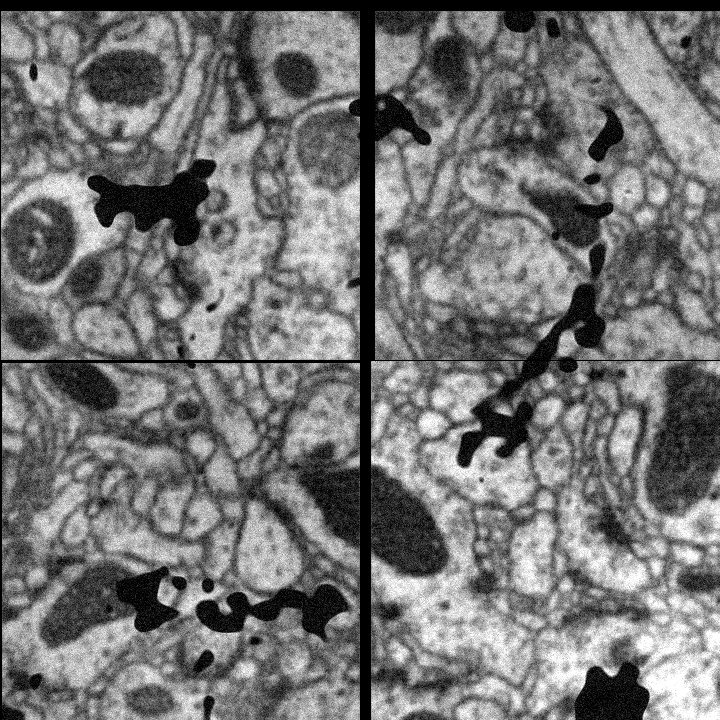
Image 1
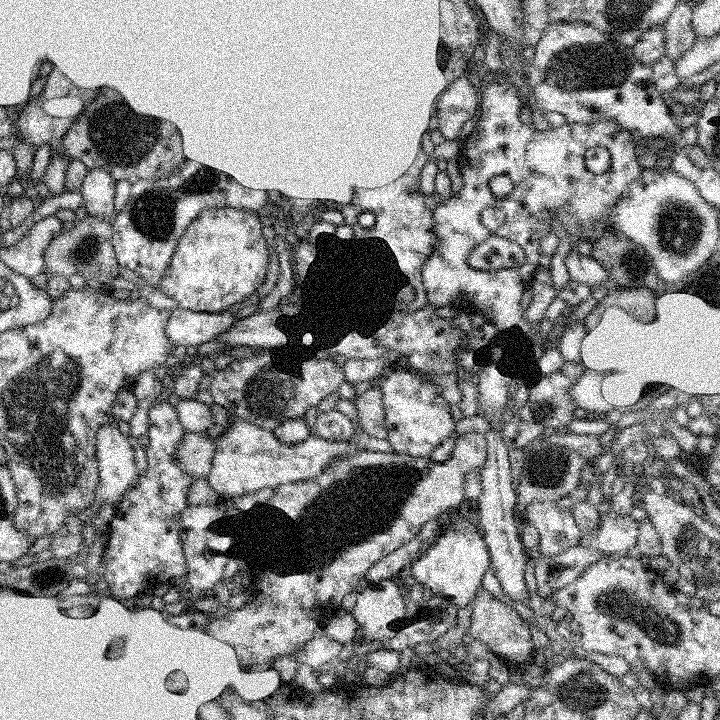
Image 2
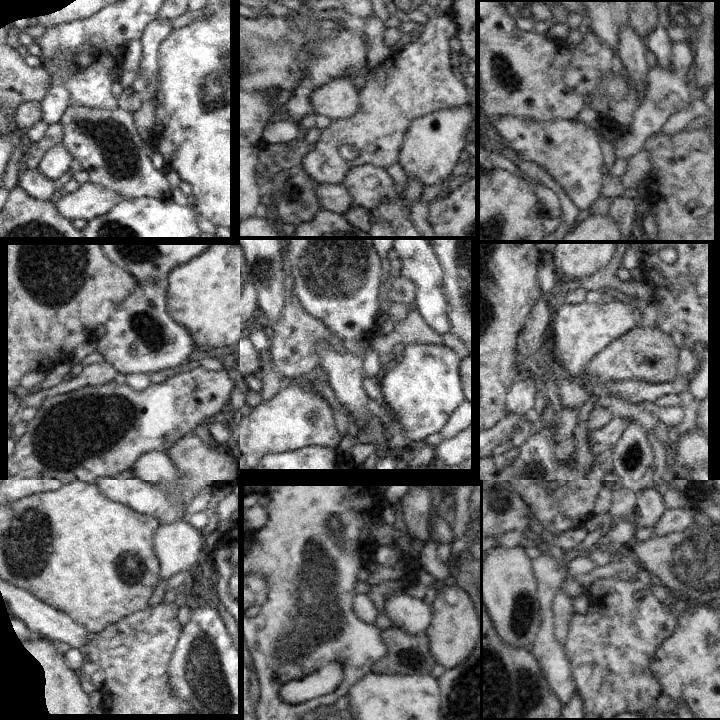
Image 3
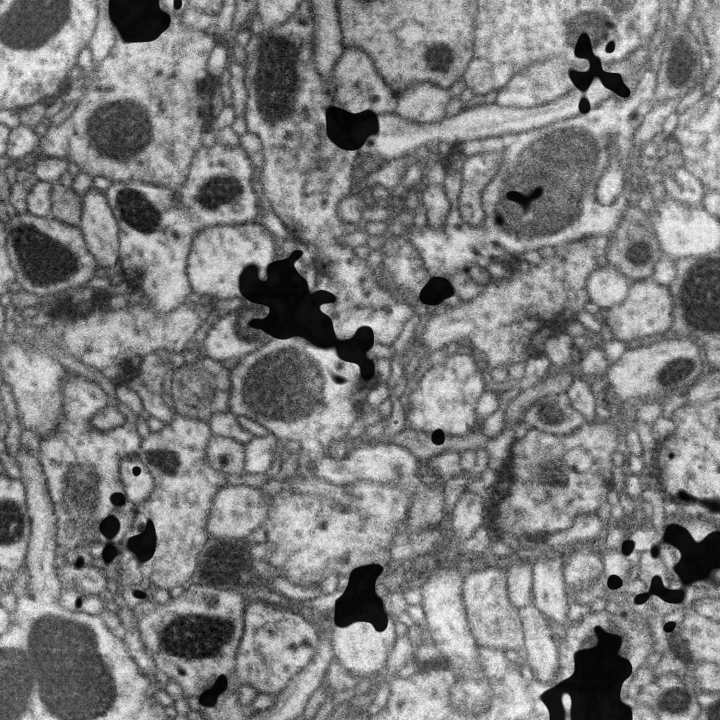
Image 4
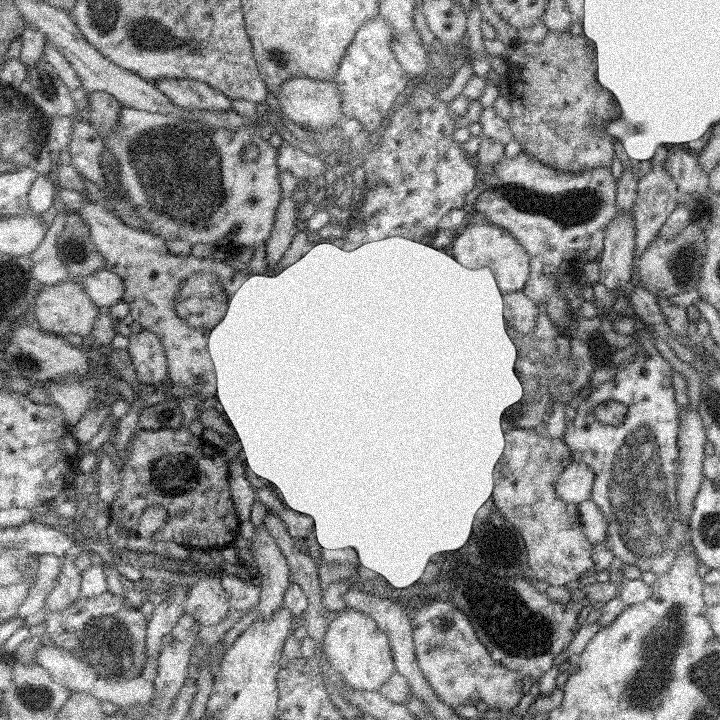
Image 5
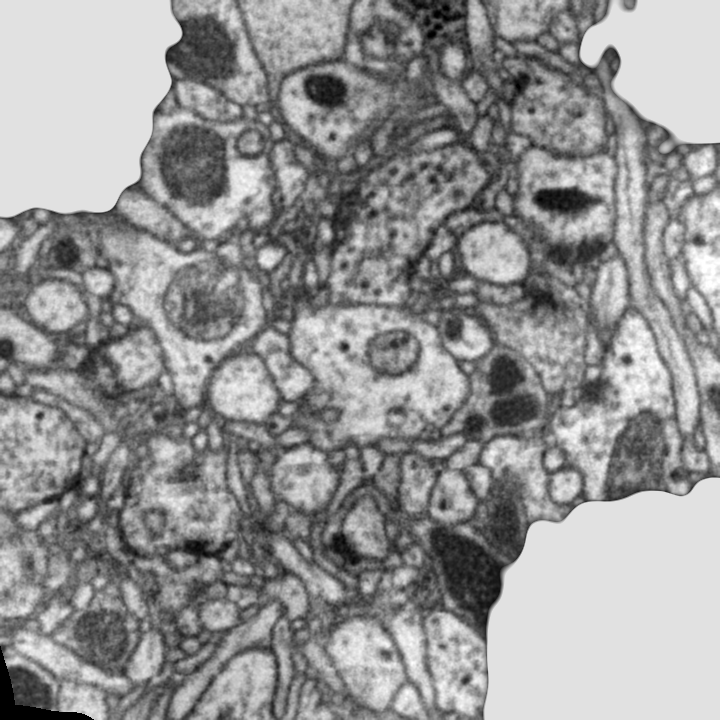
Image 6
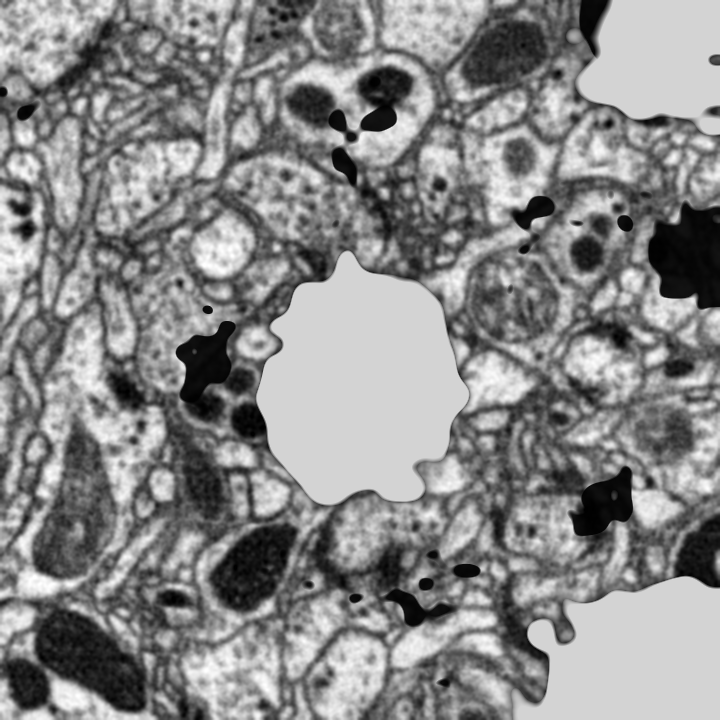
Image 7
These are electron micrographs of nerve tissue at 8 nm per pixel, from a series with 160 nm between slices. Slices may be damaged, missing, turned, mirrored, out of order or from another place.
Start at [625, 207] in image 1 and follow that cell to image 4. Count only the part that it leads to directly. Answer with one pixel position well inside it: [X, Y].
[100, 231]

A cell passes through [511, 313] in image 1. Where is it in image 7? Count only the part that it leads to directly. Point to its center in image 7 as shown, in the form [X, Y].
[222, 248]

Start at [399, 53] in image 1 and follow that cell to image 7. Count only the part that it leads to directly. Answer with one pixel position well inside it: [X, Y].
[429, 3]

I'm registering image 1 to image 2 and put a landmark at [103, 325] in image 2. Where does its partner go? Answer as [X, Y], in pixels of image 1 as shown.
[630, 335]

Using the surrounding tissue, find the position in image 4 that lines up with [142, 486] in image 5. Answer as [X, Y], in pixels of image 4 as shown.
[577, 486]

